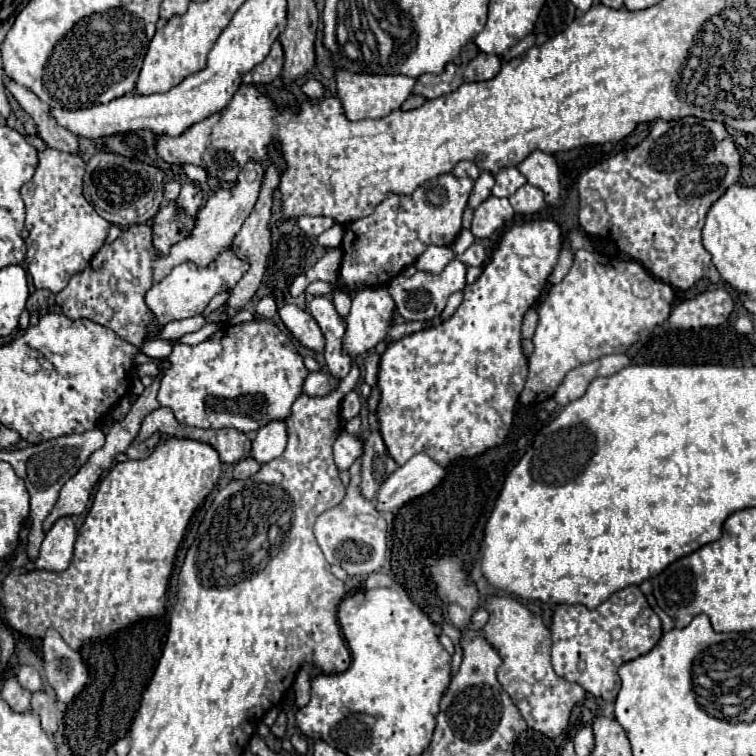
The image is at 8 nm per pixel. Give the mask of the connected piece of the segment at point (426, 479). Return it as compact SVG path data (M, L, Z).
M426 453L414 455L410 461L400 465L378 491L378 511L396 513L404 503L430 493L440 485L446 471Z

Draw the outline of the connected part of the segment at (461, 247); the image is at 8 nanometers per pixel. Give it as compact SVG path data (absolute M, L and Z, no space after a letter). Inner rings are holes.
M464 229L460 233L460 237L456 239L456 243L452 245L452 249L454 249L454 253L464 253L472 243L474 243L474 235L468 229Z

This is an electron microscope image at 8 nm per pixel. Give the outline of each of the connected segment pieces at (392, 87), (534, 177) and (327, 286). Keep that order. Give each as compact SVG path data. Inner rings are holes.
M336 71L336 85L338 85L338 97L342 99L342 105L346 109L346 115L350 121L358 119L382 119L392 111L398 111L402 103L412 95L416 79L406 75L354 75L346 71Z
M534 151L528 155L520 165L518 171L532 183L534 187L540 187L546 195L546 203L554 207L562 207L560 203L560 169L552 155L546 155L542 151Z
M323 281L312 282L305 290L306 294L311 294L314 296L326 295L333 290L334 286L331 283Z

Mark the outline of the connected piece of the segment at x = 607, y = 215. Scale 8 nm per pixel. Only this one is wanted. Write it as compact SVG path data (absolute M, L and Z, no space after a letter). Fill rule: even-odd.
M684 117L664 121L658 119L650 135L636 147L620 151L610 159L588 169L580 181L580 225L586 233L598 237L610 237L618 249L640 261L654 277L666 281L676 289L690 289L700 279L720 281L718 271L710 261L710 253L702 245L702 225L708 209L720 199L728 187L742 183L742 157L736 149L726 127L718 121L706 121L698 117Z

